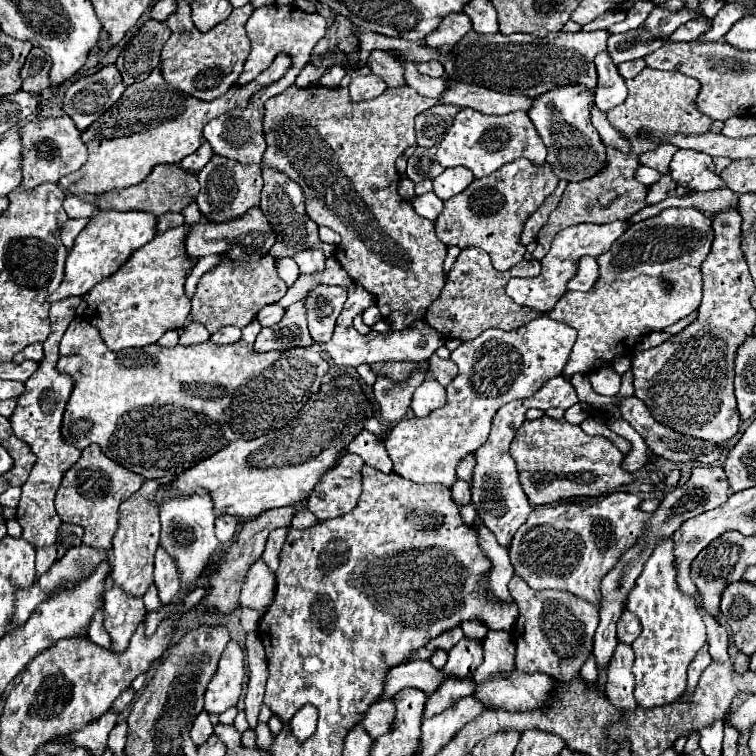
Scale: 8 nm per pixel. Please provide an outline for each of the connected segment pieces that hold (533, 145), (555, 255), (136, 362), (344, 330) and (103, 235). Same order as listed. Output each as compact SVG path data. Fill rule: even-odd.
M460 109L436 153L436 159L442 167L462 165L470 169L476 179L482 179L500 169L504 163L520 157L532 161L538 167L546 163L546 147L526 111L514 111L508 115L484 115L474 109Z
M622 219L622 221L612 221L606 225L596 225L596 223L580 223L568 229L562 229L554 241L550 251L546 253L546 257L540 261L542 271L538 277L534 279L510 279L506 285L506 293L520 305L528 305L532 309L538 309L542 313L548 313L556 301L562 297L562 291L566 291L566 281L576 273L576 261L582 255L592 255L598 257L602 253L606 253L610 249L610 245L628 229L630 221Z
M255 317L248 327L242 329L240 341L230 345L208 341L192 347L178 345L176 349L166 349L154 343L114 353L102 345L102 339L92 325L74 319L60 341L60 359L56 365L60 373L74 379L74 389L66 403L62 421L62 439L80 451L98 443L104 455L122 467L142 475L144 479L160 479L190 469L236 439L256 439L282 429L298 415L308 397L318 391L328 363L320 357L322 345L318 343L310 349L290 349L286 353L256 353L254 338L261 329ZM86 349L91 349L90 355Z
M352 283L348 287L348 296L346 299L346 307L342 309L342 315L338 317L338 323L336 323L336 329L334 329L334 337L326 343L326 345L334 345L334 347L326 347L324 351L327 351L331 356L335 364L343 367L360 367L360 365L372 365L372 363L378 363L378 361L424 361L424 359L430 359L432 353L444 345L444 337L432 329L430 325L426 325L426 321L422 319L416 319L412 326L397 331L394 333L378 333L376 331L370 332L370 335L360 335L354 327L352 327L352 319L358 315L358 313L364 313L368 309L368 305L374 305L374 297L362 289L360 285Z
M106 209L106 211L96 211L90 217L90 223L82 233L78 235L78 241L70 249L68 261L66 261L66 275L60 287L48 297L50 303L58 299L66 299L72 295L82 297L88 293L98 281L106 279L110 273L114 273L136 249L146 245L156 237L156 215L146 213L146 211L116 211L116 209Z

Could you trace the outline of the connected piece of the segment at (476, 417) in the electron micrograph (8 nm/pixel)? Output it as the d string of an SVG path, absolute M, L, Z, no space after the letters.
M542 315L524 327L512 329L512 331L500 331L500 329L486 329L480 337L462 343L456 351L452 351L452 361L458 365L456 379L446 387L448 401L442 409L436 409L430 413L430 417L410 417L402 419L396 427L390 431L390 441L386 437L386 451L390 453L390 459L394 463L394 473L398 473L404 479L410 479L414 483L442 483L446 487L452 487L458 481L456 467L466 457L476 453L480 449L490 433L490 423L494 413L514 399L526 399L534 395L544 381L556 377L562 373L568 355L572 351L572 345L576 341L576 329L572 329L566 323L552 321L548 315Z

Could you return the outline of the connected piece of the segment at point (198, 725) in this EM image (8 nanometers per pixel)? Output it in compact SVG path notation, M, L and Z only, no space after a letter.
M202 711L202 713L196 717L194 725L192 725L192 731L190 731L192 741L194 741L196 745L202 745L202 743L212 735L212 733L214 733L214 725L210 723L208 713L206 713L206 711Z

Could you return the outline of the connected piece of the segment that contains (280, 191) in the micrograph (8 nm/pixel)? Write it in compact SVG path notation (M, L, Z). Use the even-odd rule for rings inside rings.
M262 165L262 177L264 177L264 189L260 199L260 209L266 215L268 223L272 225L272 231L276 233L276 243L270 249L270 255L274 259L282 259L282 257L294 257L294 253L298 251L320 249L326 257L332 257L334 245L322 243L318 239L318 225L304 211L304 193L298 187L298 183L290 181L286 175L278 173L276 169L264 167L264 165Z

